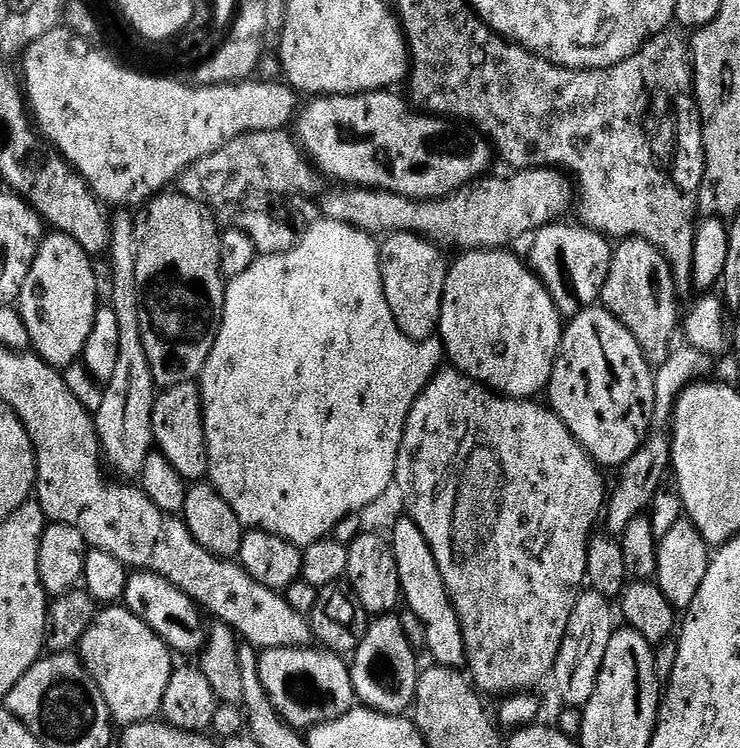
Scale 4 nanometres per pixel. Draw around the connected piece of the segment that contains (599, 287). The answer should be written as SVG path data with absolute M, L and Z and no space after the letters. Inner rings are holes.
M553 222L536 230L533 235L532 260L533 271L543 279L550 279L552 272L559 269L566 272L571 280L577 298L584 306L593 305L594 301L605 289L606 282L611 275L613 265L613 245L588 226L577 224L572 226L565 222Z

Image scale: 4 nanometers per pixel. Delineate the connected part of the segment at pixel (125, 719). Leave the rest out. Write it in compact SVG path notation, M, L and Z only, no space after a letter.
M108 606L104 613L97 615L84 632L78 643L78 651L84 659L83 667L90 673L93 681L102 690L112 719L117 725L129 726L151 721L161 715L166 692L174 671L174 653L162 637L148 625L141 616L136 616L127 606Z

